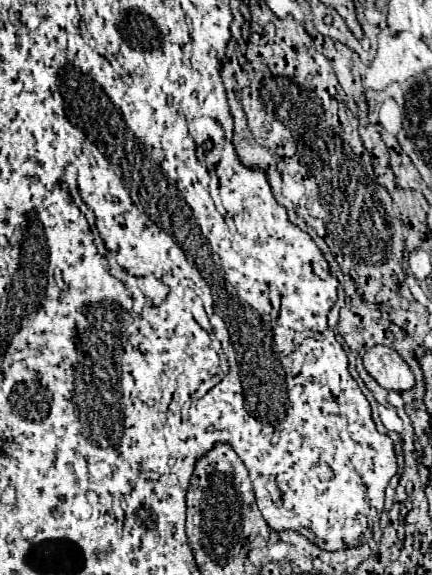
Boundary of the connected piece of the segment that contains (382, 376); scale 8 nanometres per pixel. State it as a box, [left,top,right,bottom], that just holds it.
[363,347,415,391]

